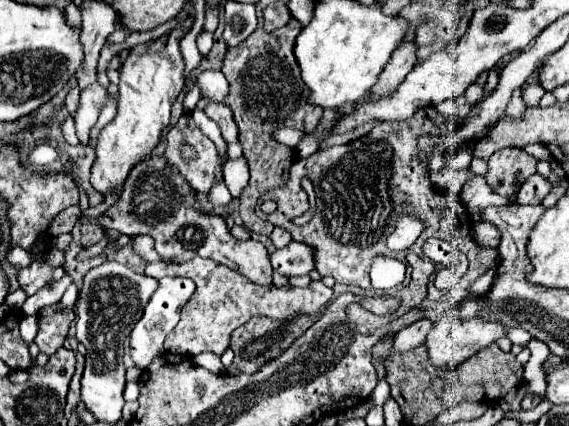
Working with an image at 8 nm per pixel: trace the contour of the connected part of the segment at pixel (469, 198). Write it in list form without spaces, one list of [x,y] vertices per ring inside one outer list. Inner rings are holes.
[[[472,177],[462,193],[460,199],[466,207],[492,207],[492,205],[512,205],[510,197],[500,197],[498,193],[494,193],[488,183],[482,177]]]

